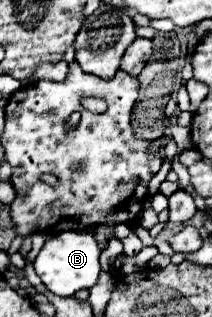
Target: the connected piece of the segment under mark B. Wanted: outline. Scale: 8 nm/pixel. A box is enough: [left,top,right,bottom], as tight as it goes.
[33,230,101,296]

